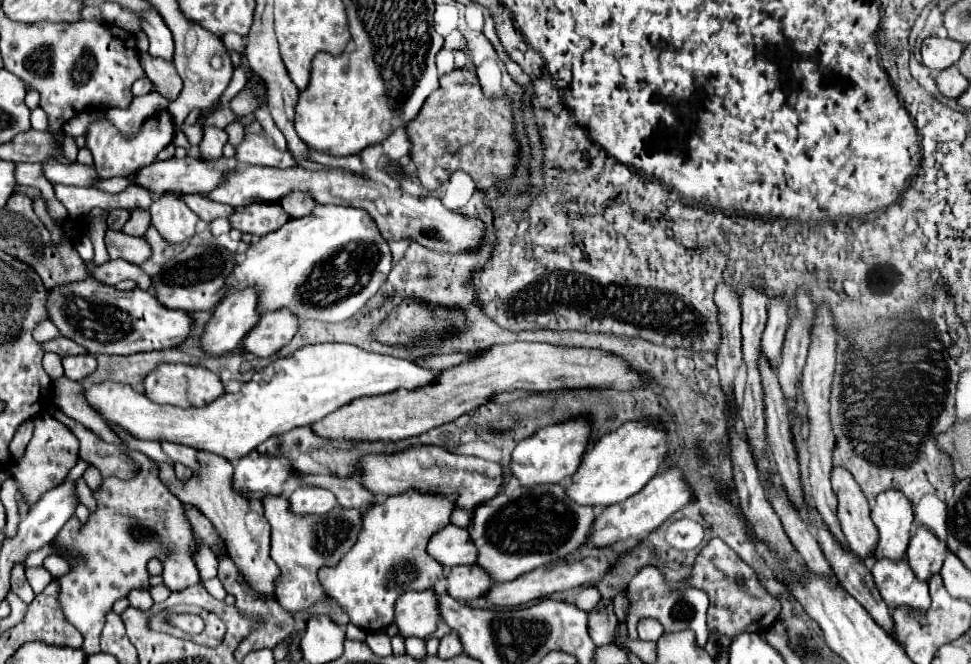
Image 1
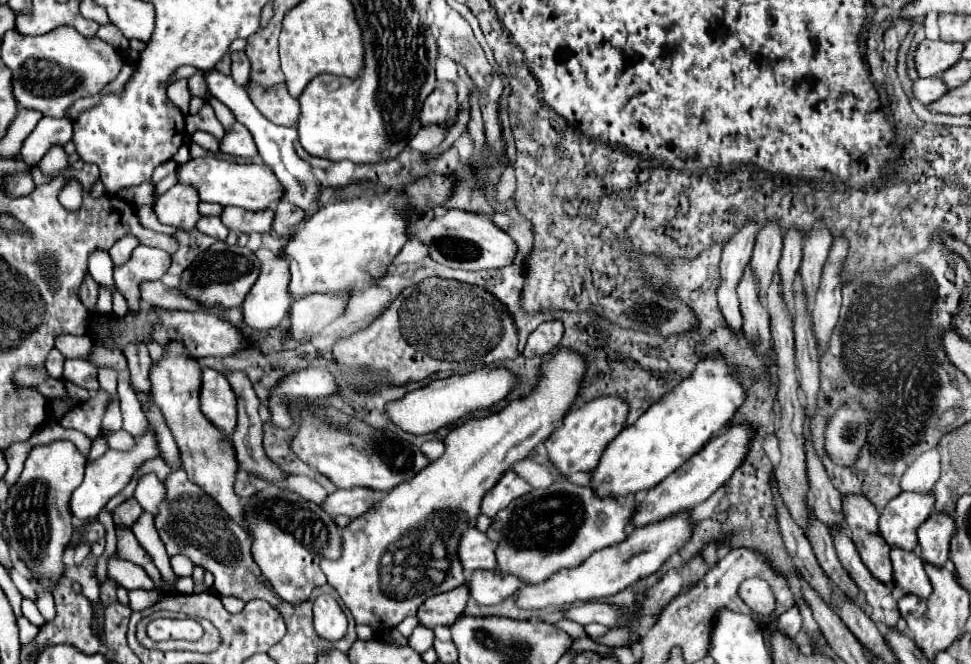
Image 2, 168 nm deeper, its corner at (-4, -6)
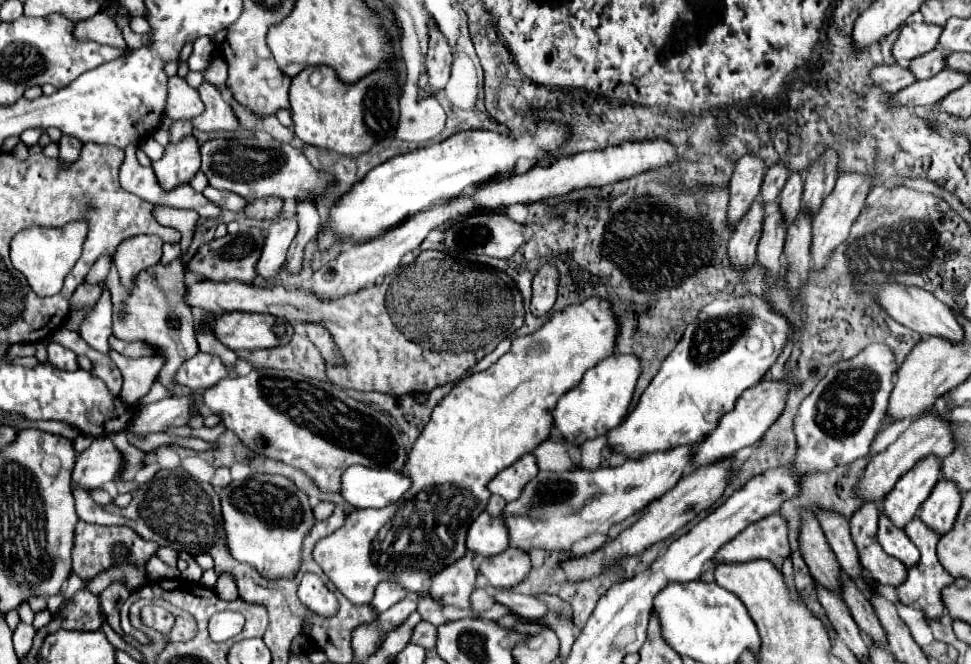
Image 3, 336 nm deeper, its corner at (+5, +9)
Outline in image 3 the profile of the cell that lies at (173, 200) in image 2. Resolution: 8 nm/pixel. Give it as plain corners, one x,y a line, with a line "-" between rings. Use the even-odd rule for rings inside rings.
185,136
179,142
169,142
165,146
165,154
153,164
153,170
163,190
171,190
177,184
189,182
199,168
201,156
195,136

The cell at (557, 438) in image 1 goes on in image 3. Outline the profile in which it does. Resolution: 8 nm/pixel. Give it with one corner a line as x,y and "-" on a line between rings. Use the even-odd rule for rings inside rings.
613,354
609,358
603,358
599,364
595,364
583,374
583,380
575,388
571,388
567,394
561,396
553,416
555,428
563,434
563,438
569,444
575,446
583,444
589,438
607,434
609,430
619,426
621,420
627,416
639,374
641,362
633,354

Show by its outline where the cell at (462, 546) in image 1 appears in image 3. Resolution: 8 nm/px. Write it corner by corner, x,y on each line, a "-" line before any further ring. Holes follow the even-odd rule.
481,512
467,532
467,550
477,556
495,556
509,546
509,532
503,518

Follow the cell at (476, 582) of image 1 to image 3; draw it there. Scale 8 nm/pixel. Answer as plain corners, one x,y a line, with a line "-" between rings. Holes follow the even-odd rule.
507,548
493,558
483,558
479,572
495,588
513,588
531,572
531,558
521,548

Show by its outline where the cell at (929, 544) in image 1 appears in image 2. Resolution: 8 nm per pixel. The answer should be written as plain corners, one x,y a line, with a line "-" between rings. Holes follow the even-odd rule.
950,515
928,517
918,529
918,543
922,547
924,563
944,567
950,553
950,537
954,533
954,519

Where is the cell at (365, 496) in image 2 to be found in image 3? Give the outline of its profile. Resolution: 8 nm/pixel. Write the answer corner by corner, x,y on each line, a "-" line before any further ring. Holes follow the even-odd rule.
351,466
341,478
341,494
343,498
353,504
355,508
385,508
387,504
395,504
409,488
411,480
409,476
403,476
403,472
395,470
375,470
375,468
365,468
365,466

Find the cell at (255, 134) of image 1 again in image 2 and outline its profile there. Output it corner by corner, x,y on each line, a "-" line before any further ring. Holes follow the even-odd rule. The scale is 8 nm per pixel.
236,123
226,135
224,139
220,141
220,151
222,153
228,153
232,157
244,157
244,159
252,159
256,161
258,159
258,151
256,151
256,145
254,145
254,139
250,135
250,131
242,125
242,123

